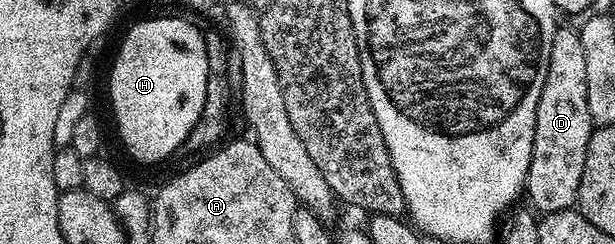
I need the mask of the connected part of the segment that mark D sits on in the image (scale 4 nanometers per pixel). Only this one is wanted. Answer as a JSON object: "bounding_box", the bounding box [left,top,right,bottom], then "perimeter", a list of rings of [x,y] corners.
{"bounding_box":[525,24,593,215],"perimeter":[[[560,24],[553,35],[553,47],[549,47],[549,71],[545,75],[545,87],[541,87],[541,99],[537,103],[533,159],[529,163],[525,190],[526,200],[531,200],[530,208],[539,215],[576,208],[579,199],[581,175],[585,175],[585,155],[593,132],[587,98],[586,66],[580,30]]]}

